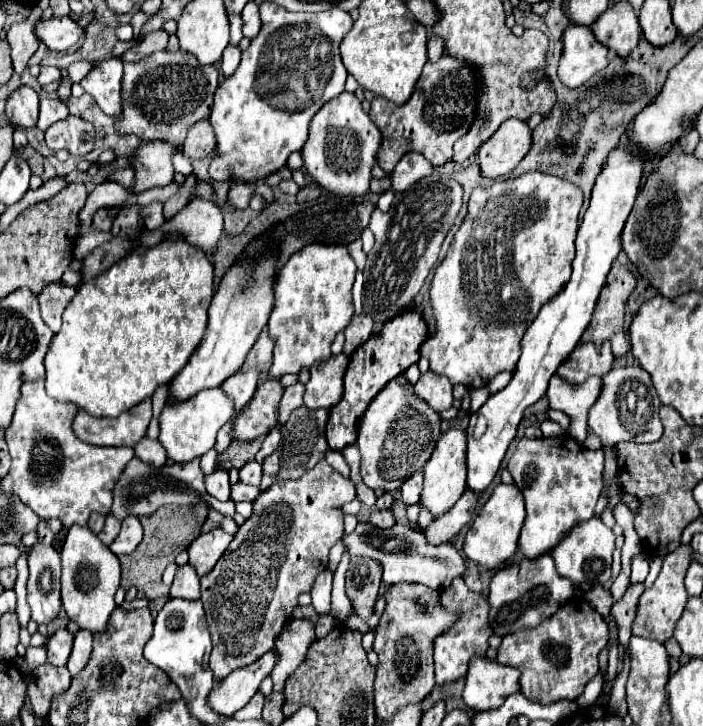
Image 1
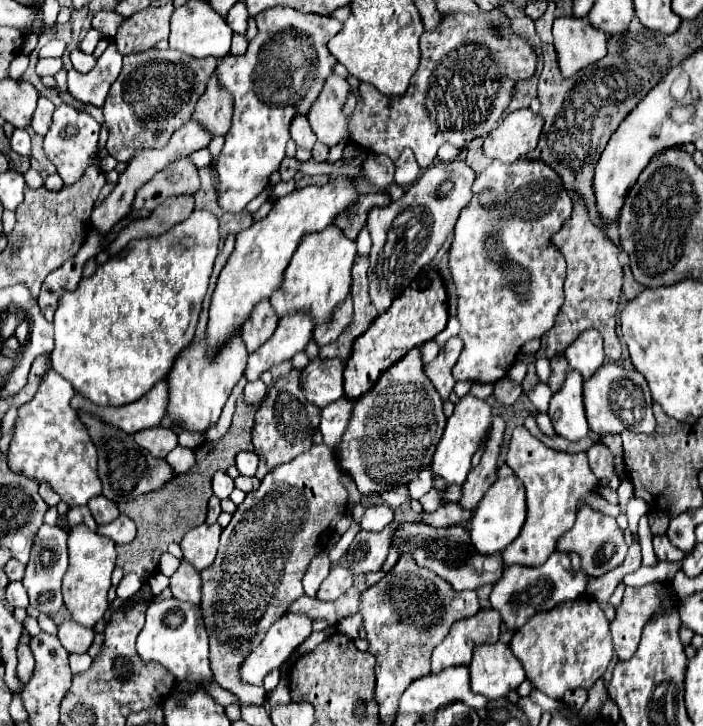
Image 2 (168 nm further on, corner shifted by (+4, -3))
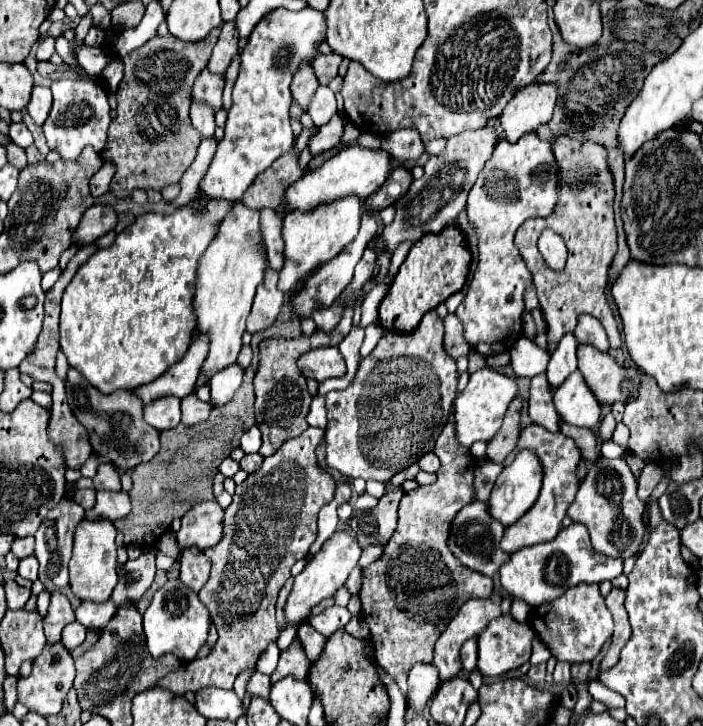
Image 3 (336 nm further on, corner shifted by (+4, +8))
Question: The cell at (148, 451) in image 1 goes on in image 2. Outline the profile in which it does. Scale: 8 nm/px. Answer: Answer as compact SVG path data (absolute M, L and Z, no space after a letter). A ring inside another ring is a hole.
M151 427L135 433L135 443L145 447L153 457L165 459L177 447L177 433L165 427Z

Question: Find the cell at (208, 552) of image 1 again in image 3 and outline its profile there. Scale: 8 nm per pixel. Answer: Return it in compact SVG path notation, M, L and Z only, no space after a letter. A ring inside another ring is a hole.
M211 500L195 504L183 516L177 540L183 548L197 546L199 550L207 550L221 540L221 534L223 534L223 508L217 504L217 500Z

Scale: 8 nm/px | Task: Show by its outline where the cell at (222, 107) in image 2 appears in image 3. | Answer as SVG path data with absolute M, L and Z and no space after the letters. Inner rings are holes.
M225 22L223 24L223 32L213 48L213 56L207 64L207 68L211 72L219 72L219 74L225 74L227 72L227 66L233 58L233 54L237 52L237 42L239 42L239 36L237 36L237 24L231 22Z

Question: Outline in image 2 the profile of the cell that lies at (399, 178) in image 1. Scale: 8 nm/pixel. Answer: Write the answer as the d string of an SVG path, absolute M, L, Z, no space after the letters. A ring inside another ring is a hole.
M403 151L401 157L395 161L395 183L401 187L409 187L411 183L417 181L421 175L421 167L417 165L413 151Z

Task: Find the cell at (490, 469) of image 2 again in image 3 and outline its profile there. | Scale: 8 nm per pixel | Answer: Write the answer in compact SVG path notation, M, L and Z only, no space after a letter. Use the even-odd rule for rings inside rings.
M515 398L505 414L501 430L497 432L497 436L493 436L493 440L489 440L487 456L491 460L503 462L509 452L517 450L517 436L521 434L521 410L523 410L523 400Z

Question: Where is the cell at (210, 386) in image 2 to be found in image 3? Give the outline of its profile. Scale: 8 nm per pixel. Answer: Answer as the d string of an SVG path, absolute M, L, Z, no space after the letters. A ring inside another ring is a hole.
M235 202L233 210L219 222L207 252L199 260L195 294L197 332L205 332L211 346L203 374L209 372L209 376L213 376L217 370L237 362L237 354L241 350L241 334L245 332L245 320L267 266L267 246L259 224L259 210L251 210L241 202Z

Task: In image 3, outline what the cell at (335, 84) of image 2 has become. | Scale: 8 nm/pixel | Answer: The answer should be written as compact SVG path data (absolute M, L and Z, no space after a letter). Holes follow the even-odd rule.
M331 52L331 54L319 54L313 58L313 70L317 74L317 80L321 86L327 86L335 76L337 76L337 68L341 64L341 56Z

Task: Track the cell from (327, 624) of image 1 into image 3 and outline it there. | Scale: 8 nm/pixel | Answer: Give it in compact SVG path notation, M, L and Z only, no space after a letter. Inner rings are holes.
M303 624L301 628L299 628L299 634L297 634L297 638L301 640L301 644L303 644L303 650L305 650L305 656L307 656L307 660L313 664L313 660L317 660L317 656L321 654L321 648L325 646L325 636L323 634L319 634L313 626L309 626L309 624Z

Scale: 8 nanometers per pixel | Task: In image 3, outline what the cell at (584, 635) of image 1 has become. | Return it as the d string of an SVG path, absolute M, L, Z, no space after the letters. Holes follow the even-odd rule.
M575 584L561 598L543 604L541 608L533 608L529 622L551 654L557 656L557 660L567 660L571 664L593 660L613 634L613 618L597 584Z

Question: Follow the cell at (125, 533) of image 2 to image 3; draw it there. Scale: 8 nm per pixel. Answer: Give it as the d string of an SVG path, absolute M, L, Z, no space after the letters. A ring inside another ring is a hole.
M101 490L97 492L97 502L93 508L89 508L89 512L85 512L85 518L89 520L121 520L131 512L131 504L129 504L129 496L125 492L109 492L109 490Z

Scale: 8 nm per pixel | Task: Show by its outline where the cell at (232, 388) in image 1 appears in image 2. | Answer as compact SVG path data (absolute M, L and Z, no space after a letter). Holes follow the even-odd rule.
M295 313L283 317L273 337L267 343L263 343L255 353L249 355L245 379L257 381L261 373L269 371L271 367L283 361L289 361L295 353L303 351L311 339L313 339L313 323L307 315Z

